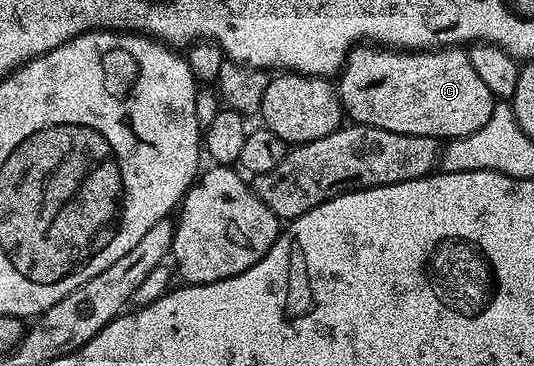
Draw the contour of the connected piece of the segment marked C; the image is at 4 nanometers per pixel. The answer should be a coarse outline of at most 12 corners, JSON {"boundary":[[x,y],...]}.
{"boundary":[[363,43],[338,78],[357,125],[451,140],[496,99],[465,49]]}

